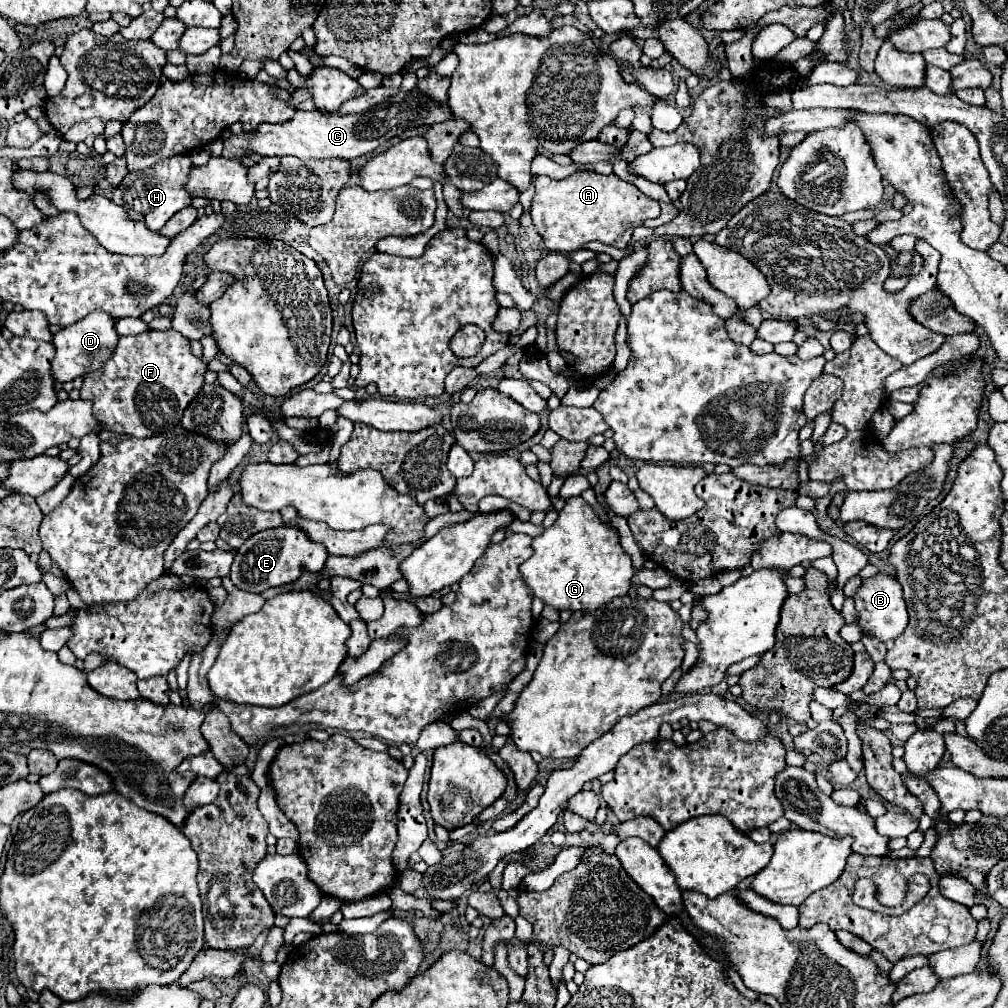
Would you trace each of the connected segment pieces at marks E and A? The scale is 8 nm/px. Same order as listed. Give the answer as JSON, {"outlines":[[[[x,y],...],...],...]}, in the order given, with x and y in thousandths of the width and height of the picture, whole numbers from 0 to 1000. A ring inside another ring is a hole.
{"outlines":[[[[275,522],[259,526],[257,530],[251,530],[241,538],[241,542],[233,548],[233,558],[229,562],[229,575],[237,585],[243,587],[261,587],[269,581],[279,581],[295,575],[303,565],[316,567],[324,558],[324,546],[316,542],[314,538],[309,538],[301,526],[293,522]]],[[[570,171],[559,179],[545,175],[529,175],[531,194],[527,202],[527,216],[531,228],[549,250],[568,250],[592,236],[610,246],[622,246],[628,228],[642,216],[652,216],[654,200],[640,194],[630,183],[616,179],[612,173]]]]}

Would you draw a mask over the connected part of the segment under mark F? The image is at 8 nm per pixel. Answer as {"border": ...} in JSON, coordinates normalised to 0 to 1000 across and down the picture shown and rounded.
{"border":[[[146,327],[136,333],[120,333],[110,355],[94,369],[82,373],[80,393],[92,399],[94,417],[102,427],[146,435],[166,429],[180,419],[182,407],[201,383],[205,361],[191,353],[188,337],[176,327]]]}

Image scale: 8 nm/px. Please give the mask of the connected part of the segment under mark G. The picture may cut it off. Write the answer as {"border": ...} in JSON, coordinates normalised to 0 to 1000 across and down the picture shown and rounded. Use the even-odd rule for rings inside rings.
{"border":[[[576,492],[564,494],[553,518],[529,534],[529,552],[515,562],[515,567],[527,589],[553,607],[592,605],[608,593],[620,591],[630,569],[626,552],[616,544],[612,530],[590,512],[588,504]]]}

